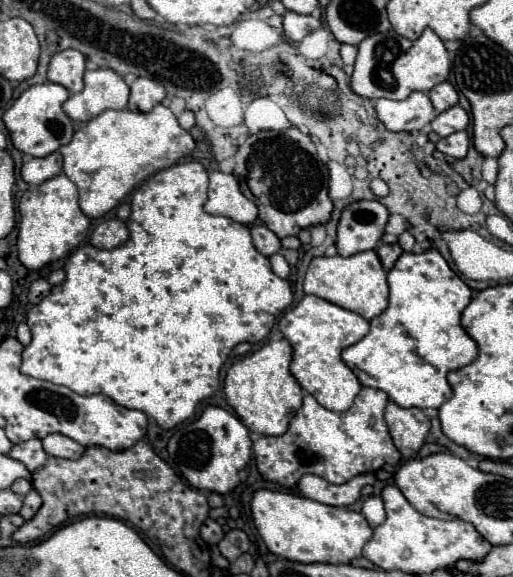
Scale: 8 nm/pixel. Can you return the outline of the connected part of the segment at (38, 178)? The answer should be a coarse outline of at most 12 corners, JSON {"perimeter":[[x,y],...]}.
{"perimeter":[[62,155],[34,157],[22,179],[40,185],[62,173]]}

